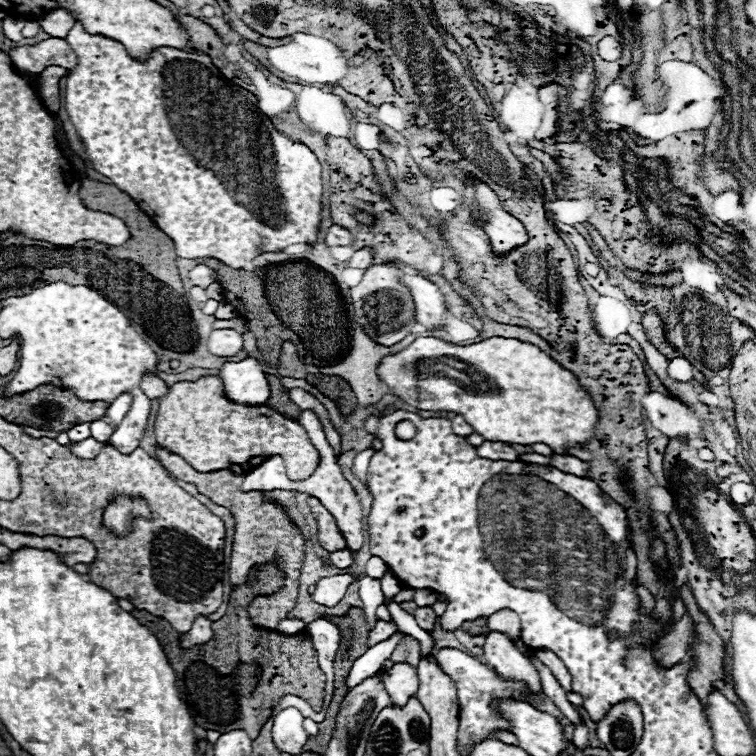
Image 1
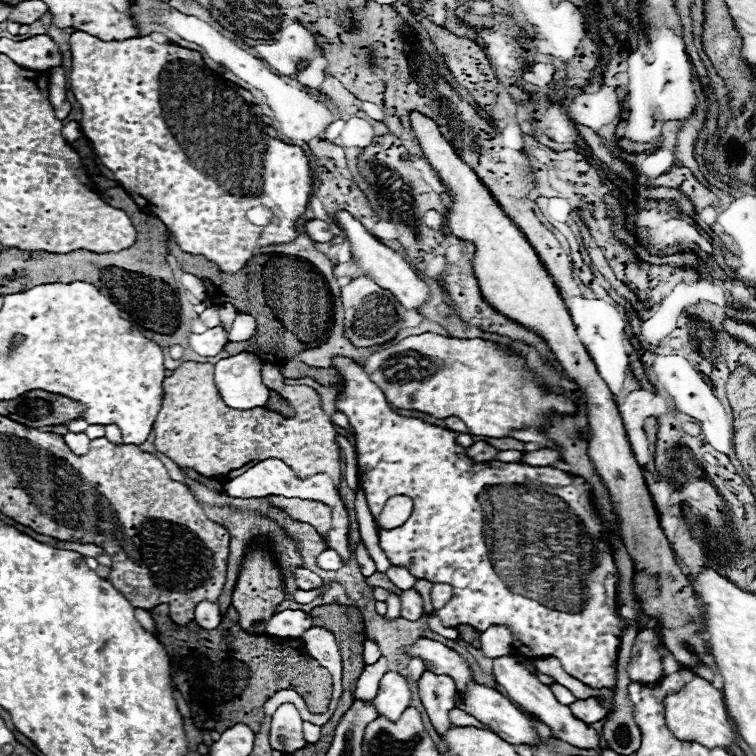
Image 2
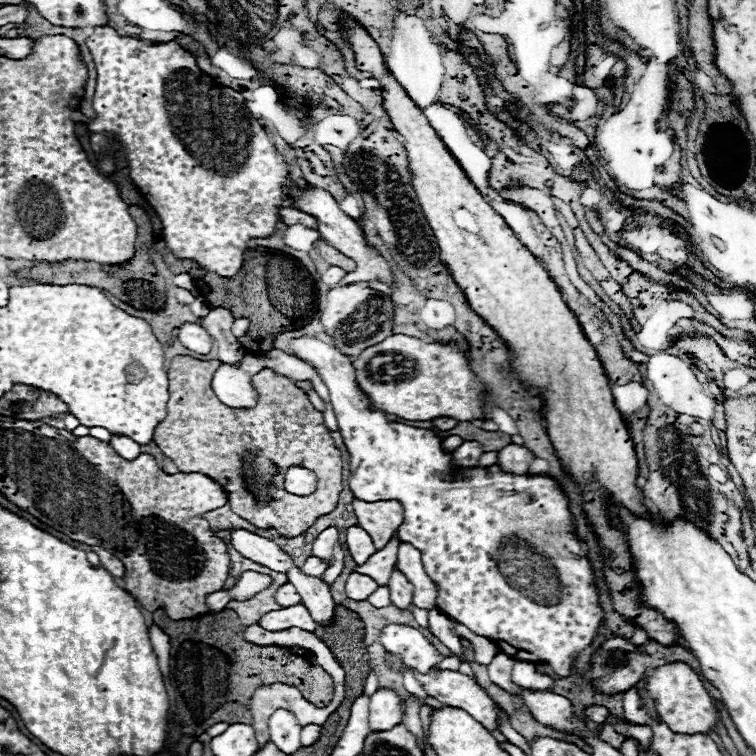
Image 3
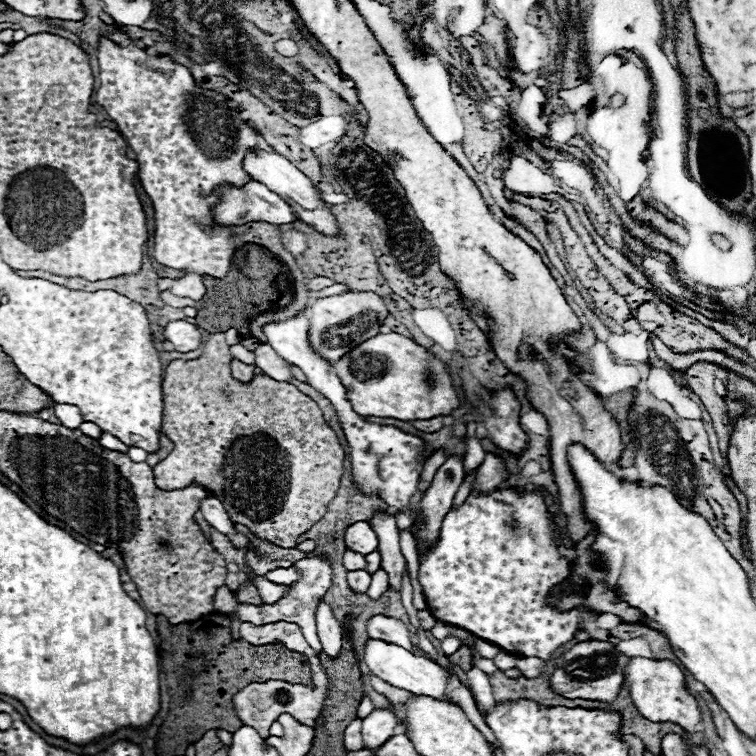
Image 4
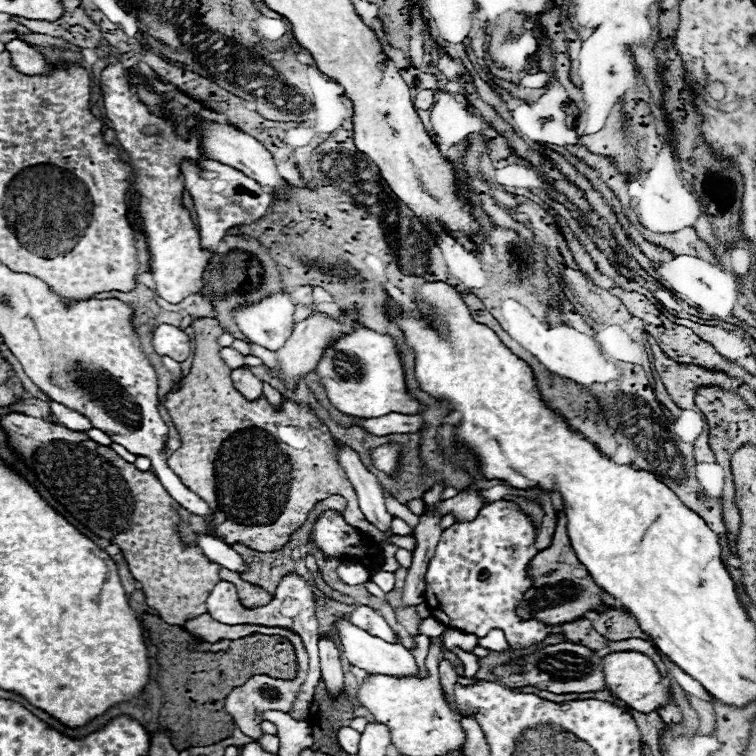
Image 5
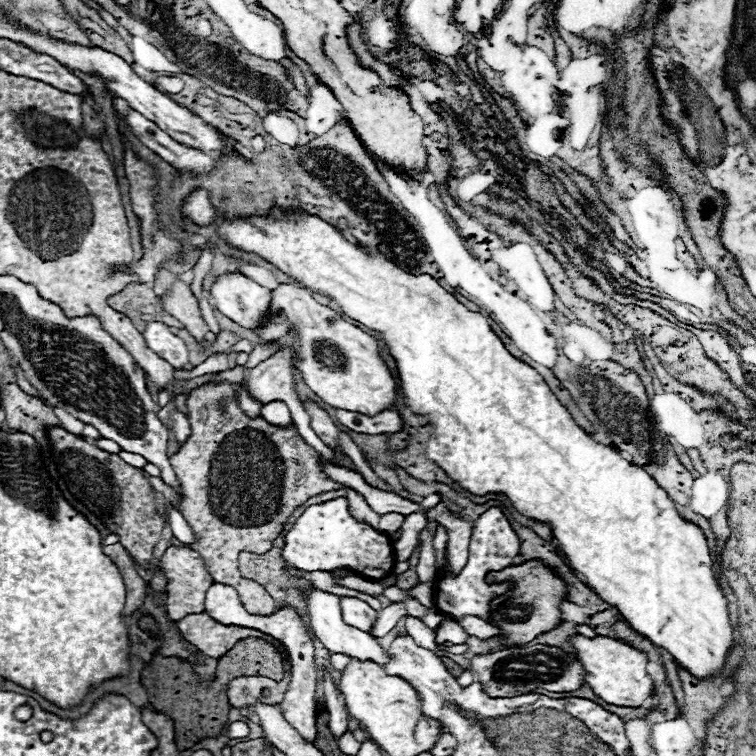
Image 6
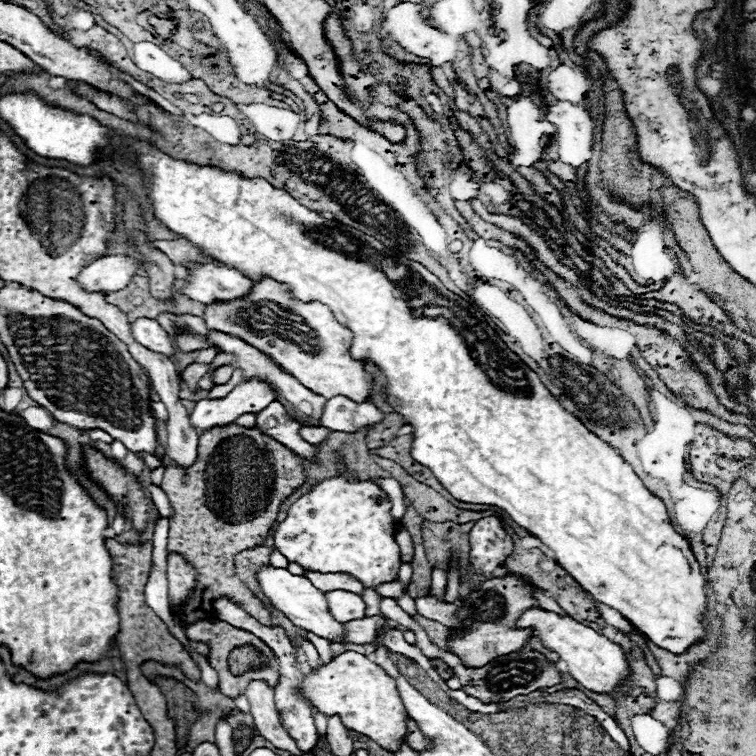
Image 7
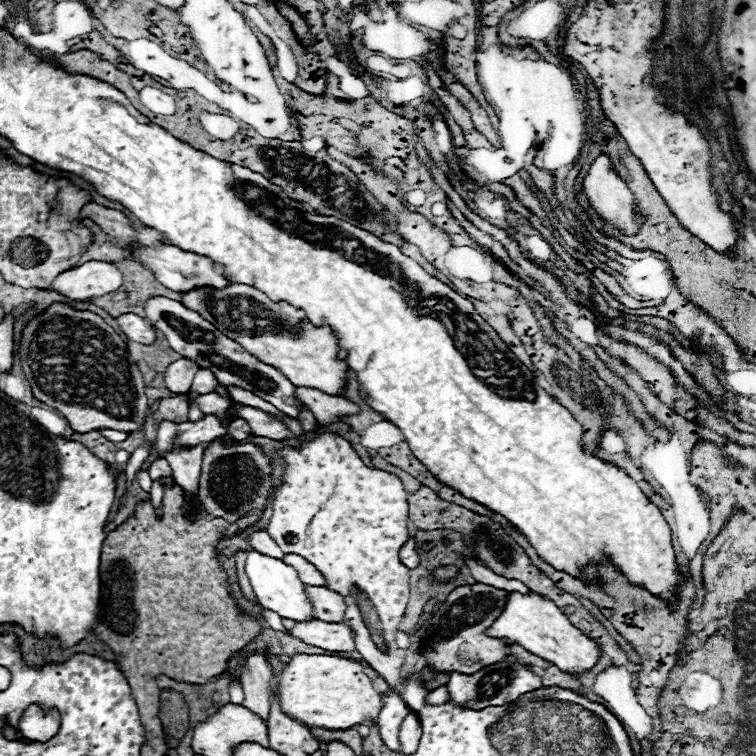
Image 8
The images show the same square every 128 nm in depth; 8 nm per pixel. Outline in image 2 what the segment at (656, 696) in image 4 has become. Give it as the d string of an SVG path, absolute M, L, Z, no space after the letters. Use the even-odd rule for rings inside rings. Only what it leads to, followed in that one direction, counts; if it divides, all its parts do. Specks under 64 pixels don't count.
M694 674L692 680L686 682L686 686L680 692L670 694L664 700L664 706L666 706L666 722L676 738L696 740L708 748L714 748L714 746L728 748L734 742L732 720L728 716L722 692L716 690L708 680L700 678L698 674Z

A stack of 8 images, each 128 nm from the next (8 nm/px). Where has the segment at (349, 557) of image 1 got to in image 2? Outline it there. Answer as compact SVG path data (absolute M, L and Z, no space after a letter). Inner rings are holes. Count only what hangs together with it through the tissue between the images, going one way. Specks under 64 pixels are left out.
M324 550L322 554L316 556L316 564L322 568L322 570L338 570L342 568L342 560L336 552L332 550Z

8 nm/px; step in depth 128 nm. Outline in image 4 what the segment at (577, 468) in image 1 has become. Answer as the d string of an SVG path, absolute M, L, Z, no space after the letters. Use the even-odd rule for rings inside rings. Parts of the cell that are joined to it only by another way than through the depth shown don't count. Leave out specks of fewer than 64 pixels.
M486 454L486 460L482 462L482 466L476 472L472 490L480 492L480 494L490 494L500 482L504 482L504 478L506 478L504 460L496 454Z

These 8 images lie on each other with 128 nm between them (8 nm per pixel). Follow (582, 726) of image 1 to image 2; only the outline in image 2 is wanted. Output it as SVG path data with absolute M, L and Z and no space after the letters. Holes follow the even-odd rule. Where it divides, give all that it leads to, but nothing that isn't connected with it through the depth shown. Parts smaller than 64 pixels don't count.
M576 700L576 702L570 704L570 708L572 708L572 714L574 714L578 720L584 720L586 724L596 722L596 720L594 720L594 700L590 700L588 704L584 704L582 700Z

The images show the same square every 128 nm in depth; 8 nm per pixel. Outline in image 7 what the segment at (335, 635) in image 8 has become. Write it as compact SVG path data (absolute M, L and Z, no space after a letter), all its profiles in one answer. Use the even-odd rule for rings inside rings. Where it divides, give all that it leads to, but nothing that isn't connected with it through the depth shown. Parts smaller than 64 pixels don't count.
M362 618L362 620L352 620L352 622L346 622L344 628L346 628L346 638L340 642L340 644L366 644L370 642L372 638L378 636L378 630L380 630L380 624L382 620L380 618Z

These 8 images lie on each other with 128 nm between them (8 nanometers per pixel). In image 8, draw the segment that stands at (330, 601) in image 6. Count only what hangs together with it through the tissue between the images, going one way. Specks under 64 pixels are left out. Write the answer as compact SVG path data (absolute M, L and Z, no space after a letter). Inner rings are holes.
M250 550L246 554L246 576L252 584L254 594L258 596L260 604L272 612L276 612L282 618L290 618L290 620L314 620L312 618L312 606L308 604L308 598L304 596L304 584L298 580L298 574L292 566L284 564L278 558L270 558L264 556L256 550Z

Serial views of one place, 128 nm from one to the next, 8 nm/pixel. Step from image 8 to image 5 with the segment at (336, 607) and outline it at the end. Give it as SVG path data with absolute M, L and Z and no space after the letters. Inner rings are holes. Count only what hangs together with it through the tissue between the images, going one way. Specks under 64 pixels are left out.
M356 606L350 614L350 622L356 624L358 628L364 628L366 632L372 632L372 636L380 636L382 640L394 642L392 628L386 624L386 620L374 608Z

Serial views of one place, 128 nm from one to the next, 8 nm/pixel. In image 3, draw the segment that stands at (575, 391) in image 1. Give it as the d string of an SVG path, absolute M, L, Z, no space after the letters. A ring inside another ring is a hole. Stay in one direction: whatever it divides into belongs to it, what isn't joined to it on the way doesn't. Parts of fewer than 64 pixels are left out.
M392 334L366 348L352 360L356 384L370 398L372 408L406 420L434 420L440 416L456 420L482 418L484 386L456 344L442 346L420 338Z

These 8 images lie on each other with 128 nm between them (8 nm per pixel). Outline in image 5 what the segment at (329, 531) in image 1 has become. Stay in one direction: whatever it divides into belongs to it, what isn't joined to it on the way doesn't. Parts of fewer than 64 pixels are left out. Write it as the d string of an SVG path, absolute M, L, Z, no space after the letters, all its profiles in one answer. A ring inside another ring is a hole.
M196 318L190 326L194 328L192 370L186 374L182 388L166 394L162 402L182 438L182 446L168 458L168 466L184 484L188 484L188 488L192 488L192 492L208 502L212 512L216 512L206 518L208 530L228 546L242 542L258 552L274 552L304 524L316 502L340 494L348 500L344 512L348 524L368 532L376 542L382 542L386 538L384 532L364 518L358 508L358 496L336 462L336 444L328 426L324 426L306 406L288 398L282 410L274 410L264 398L256 402L244 400L232 386L230 368L220 358L216 338L222 330L216 320ZM278 426L302 430L306 446L298 450L284 444L278 438Z

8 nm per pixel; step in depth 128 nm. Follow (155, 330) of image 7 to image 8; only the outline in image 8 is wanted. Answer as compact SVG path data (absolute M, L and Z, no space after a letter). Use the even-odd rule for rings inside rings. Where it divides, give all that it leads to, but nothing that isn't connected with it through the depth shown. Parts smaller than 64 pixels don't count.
M122 314L116 318L116 322L120 328L120 334L124 334L128 340L134 340L140 344L154 344L156 334L144 318L140 318L136 314Z

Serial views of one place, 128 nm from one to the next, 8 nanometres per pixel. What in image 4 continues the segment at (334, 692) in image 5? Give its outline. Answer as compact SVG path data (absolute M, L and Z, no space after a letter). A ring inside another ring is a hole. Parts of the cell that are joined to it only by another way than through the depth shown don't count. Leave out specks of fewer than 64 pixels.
M320 602L316 610L316 626L318 626L318 638L322 642L322 650L334 660L340 656L342 650L342 628L338 620L334 618L328 604Z

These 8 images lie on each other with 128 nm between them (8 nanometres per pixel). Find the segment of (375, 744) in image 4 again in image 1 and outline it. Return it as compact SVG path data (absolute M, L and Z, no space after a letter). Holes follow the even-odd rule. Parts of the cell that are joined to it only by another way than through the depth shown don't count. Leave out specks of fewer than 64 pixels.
M394 664L382 676L384 688L396 706L404 706L418 690L418 674L410 664Z

